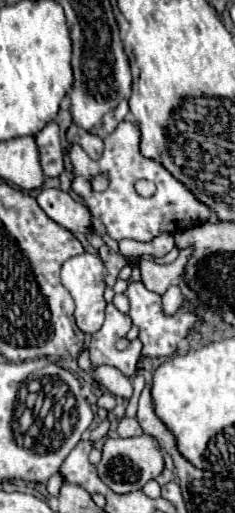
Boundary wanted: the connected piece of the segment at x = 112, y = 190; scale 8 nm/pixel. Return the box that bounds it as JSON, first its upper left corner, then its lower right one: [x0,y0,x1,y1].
[70,122,212,242]

